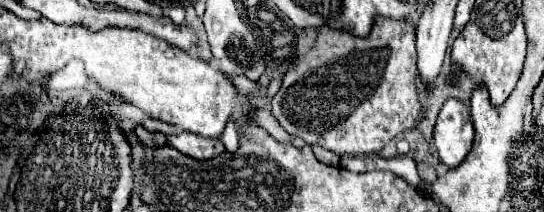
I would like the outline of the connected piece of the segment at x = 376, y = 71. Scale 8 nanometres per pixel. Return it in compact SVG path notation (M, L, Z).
M376 17L372 31L368 37L356 37L352 33L344 33L332 27L322 25L318 29L318 37L314 41L314 47L302 55L300 59L296 59L296 63L288 69L288 73L284 75L284 83L282 89L272 97L272 115L278 119L278 123L296 137L302 137L308 145L322 145L338 155L370 155L370 153L378 153L382 147L386 147L396 135L418 127L418 123L424 119L424 105L418 101L418 69L416 69L416 25L412 25L412 21L396 21L396 19L386 19L386 17Z

